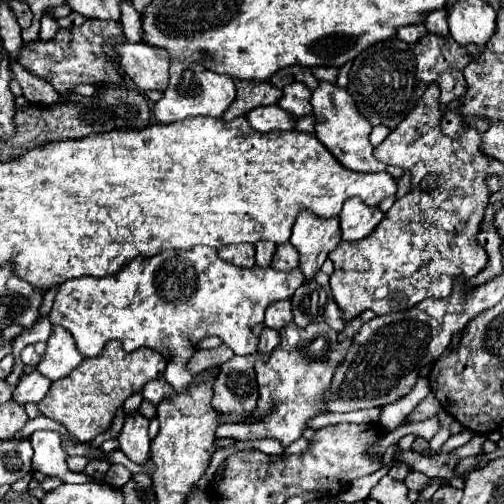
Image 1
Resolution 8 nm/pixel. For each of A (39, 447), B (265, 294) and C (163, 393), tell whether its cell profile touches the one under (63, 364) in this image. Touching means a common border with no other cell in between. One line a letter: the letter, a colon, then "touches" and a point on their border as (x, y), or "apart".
A: apart
B: touches (72, 337)
C: apart

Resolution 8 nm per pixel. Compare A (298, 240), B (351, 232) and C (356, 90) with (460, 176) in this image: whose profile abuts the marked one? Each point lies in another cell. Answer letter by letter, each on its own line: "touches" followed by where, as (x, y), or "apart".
A: touches (333, 249)
B: touches (364, 236)
C: touches (419, 100)

